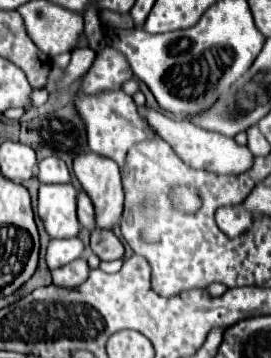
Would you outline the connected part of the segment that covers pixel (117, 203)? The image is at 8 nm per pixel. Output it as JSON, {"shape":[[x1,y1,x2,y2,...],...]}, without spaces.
{"shape":[[83,153,73,161,75,177,93,201,95,227,113,229,119,223,123,211,123,189,121,175,115,161,99,157,95,153]]}

